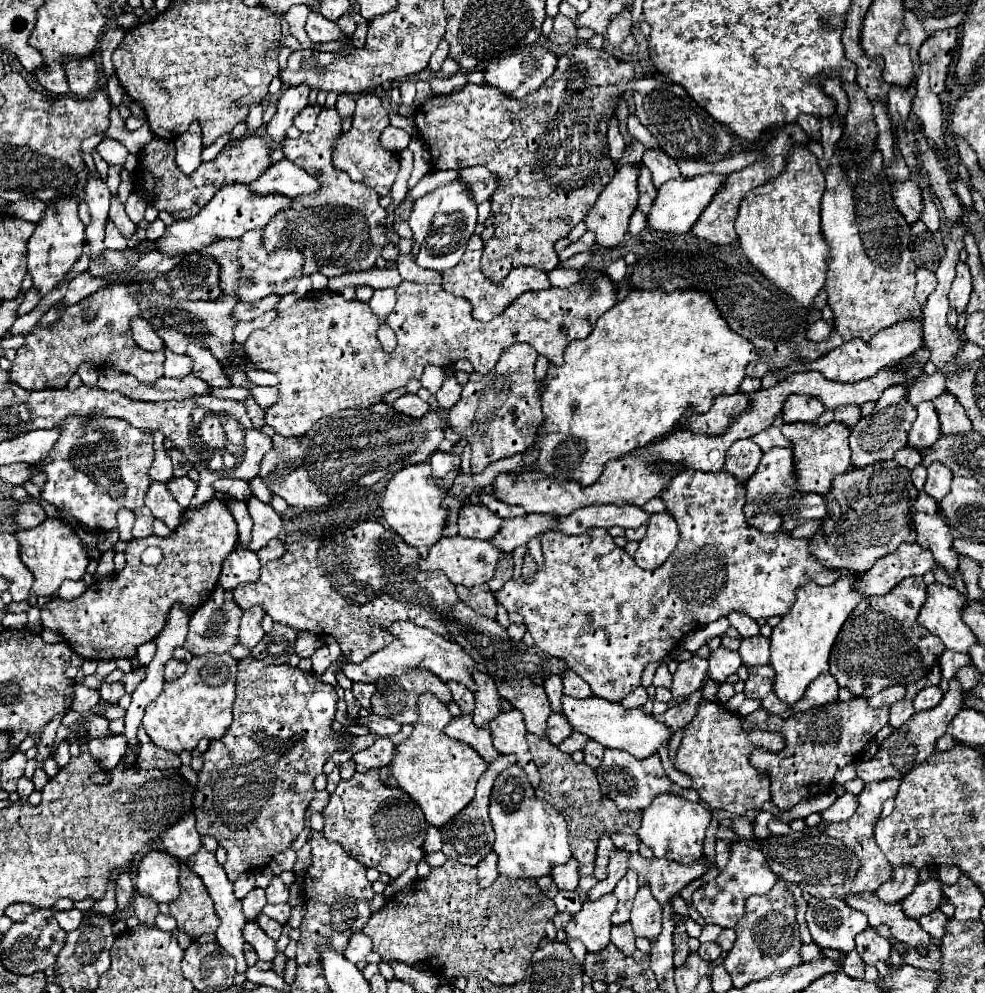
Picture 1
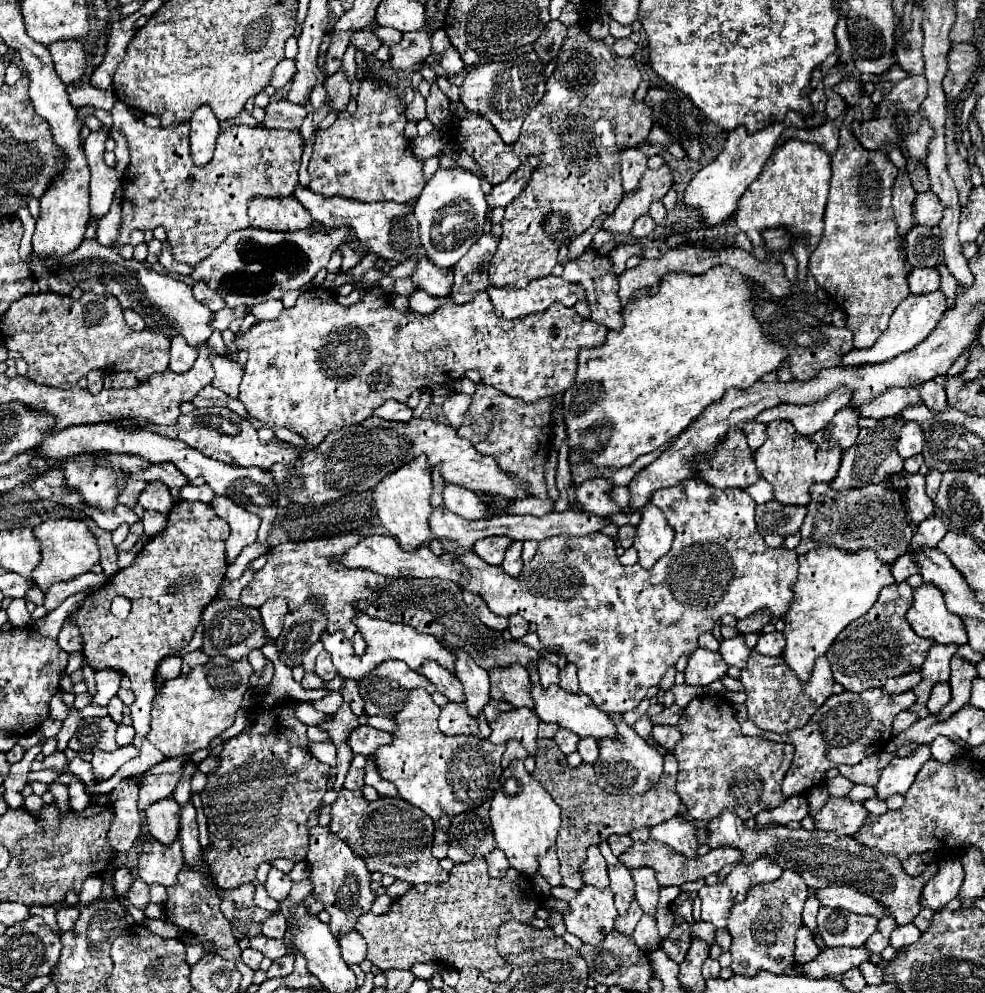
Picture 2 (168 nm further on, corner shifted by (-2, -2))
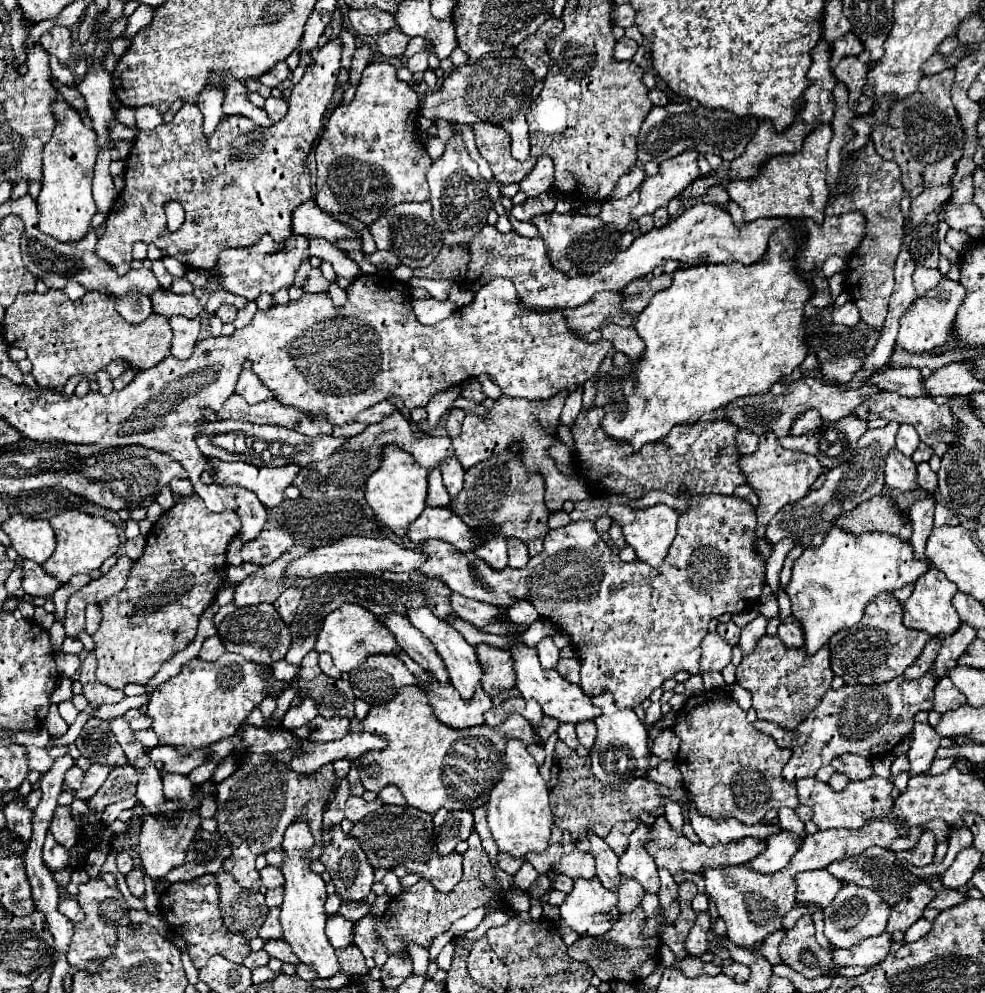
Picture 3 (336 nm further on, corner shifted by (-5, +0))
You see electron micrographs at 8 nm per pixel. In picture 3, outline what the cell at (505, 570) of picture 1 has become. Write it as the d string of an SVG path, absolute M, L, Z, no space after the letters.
M508 539L508 557L510 557L510 567L524 567L528 563L528 545L520 539Z

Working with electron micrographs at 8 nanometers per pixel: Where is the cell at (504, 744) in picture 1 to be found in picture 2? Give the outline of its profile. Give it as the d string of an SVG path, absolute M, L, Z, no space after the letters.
M527 707L499 713L499 717L489 723L491 727L489 741L507 743L509 739L519 739L529 751L529 755L535 755L537 753L537 725L539 725L539 717Z

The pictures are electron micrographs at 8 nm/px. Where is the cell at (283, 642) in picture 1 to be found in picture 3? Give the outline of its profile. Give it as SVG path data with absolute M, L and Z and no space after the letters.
M378 571L378 573L334 573L334 575L324 575L320 579L316 579L312 585L308 585L304 589L304 595L300 599L298 611L294 615L294 621L290 625L290 633L292 633L292 645L286 653L286 661L292 665L300 665L300 661L304 659L304 655L314 649L318 631L322 629L322 621L328 613L332 613L334 609L338 609L342 603L356 603L362 605L366 609L370 609L376 617L384 617L390 613L408 617L410 609L418 609L418 607L428 607L432 613L436 613L440 619L448 619L448 617L458 617L450 605L450 589L446 589L442 579L432 579L426 575L418 575L418 573L406 573L406 575L398 575L398 573L390 573L390 571Z

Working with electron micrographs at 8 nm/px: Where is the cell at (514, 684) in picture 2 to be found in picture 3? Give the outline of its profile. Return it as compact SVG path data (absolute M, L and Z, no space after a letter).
M478 645L478 661L484 667L482 689L486 689L488 697L496 697L498 691L506 691L516 687L514 673L514 657L508 649L496 649L490 645Z

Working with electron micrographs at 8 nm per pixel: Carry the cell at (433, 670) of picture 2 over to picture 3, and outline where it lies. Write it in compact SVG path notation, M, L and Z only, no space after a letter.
M390 615L390 617L384 617L380 621L384 621L384 625L394 633L398 645L420 667L424 667L428 673L432 673L440 685L448 685L450 683L446 667L442 665L442 657L436 653L436 649L430 645L430 641L426 641L426 637L422 637L422 633L418 633L418 629L414 629L410 625L410 621L406 617Z

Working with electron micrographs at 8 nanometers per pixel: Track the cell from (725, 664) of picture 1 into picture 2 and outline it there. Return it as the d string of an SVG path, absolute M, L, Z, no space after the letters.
M737 633L735 637L721 641L719 653L721 653L721 657L725 659L727 665L735 665L735 667L741 669L747 663L747 657L749 657L751 649L745 645L743 633Z

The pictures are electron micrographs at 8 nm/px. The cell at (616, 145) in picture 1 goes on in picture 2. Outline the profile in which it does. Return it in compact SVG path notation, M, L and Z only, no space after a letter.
M639 147L621 151L621 177L623 177L625 193L635 191L645 169L647 169L647 157Z

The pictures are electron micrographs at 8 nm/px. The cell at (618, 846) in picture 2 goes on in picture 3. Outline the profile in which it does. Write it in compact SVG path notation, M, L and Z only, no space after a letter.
M634 819L634 821L626 821L626 823L622 823L622 825L616 825L608 835L606 835L606 843L608 843L608 847L620 857L626 849L628 849L628 837L632 835L632 831L640 825L642 821L638 821L638 819Z

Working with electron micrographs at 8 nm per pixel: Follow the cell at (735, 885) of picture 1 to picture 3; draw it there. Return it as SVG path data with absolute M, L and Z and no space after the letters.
M782 831L774 837L770 837L770 841L766 841L766 851L760 853L758 857L754 857L746 865L758 873L776 873L776 871L784 869L784 865L792 859L792 855L800 849L800 845L802 845L802 841L798 835L794 835L790 831Z

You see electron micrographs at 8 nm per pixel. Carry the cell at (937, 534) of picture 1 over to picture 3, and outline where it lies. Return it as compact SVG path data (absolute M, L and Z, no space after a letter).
M896 449L890 451L884 473L886 473L886 485L890 489L898 489L898 491L916 491L918 489L916 465L912 463L910 457L902 457L902 453L898 453Z

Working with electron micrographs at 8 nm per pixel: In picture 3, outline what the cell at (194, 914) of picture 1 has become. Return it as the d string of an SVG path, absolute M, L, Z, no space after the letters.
M202 875L194 881L178 881L172 883L160 895L160 915L186 939L188 953L196 969L204 967L204 963L214 957L222 955L232 963L244 963L246 955L250 953L248 939L242 939L228 931L220 915L220 891L214 875Z

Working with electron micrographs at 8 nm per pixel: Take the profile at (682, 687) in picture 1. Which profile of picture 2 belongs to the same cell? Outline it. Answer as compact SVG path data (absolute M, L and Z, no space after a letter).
M697 649L689 657L689 665L685 669L685 679L689 685L709 685L717 679L721 679L727 673L727 663L723 663L723 657L717 651L709 649Z

